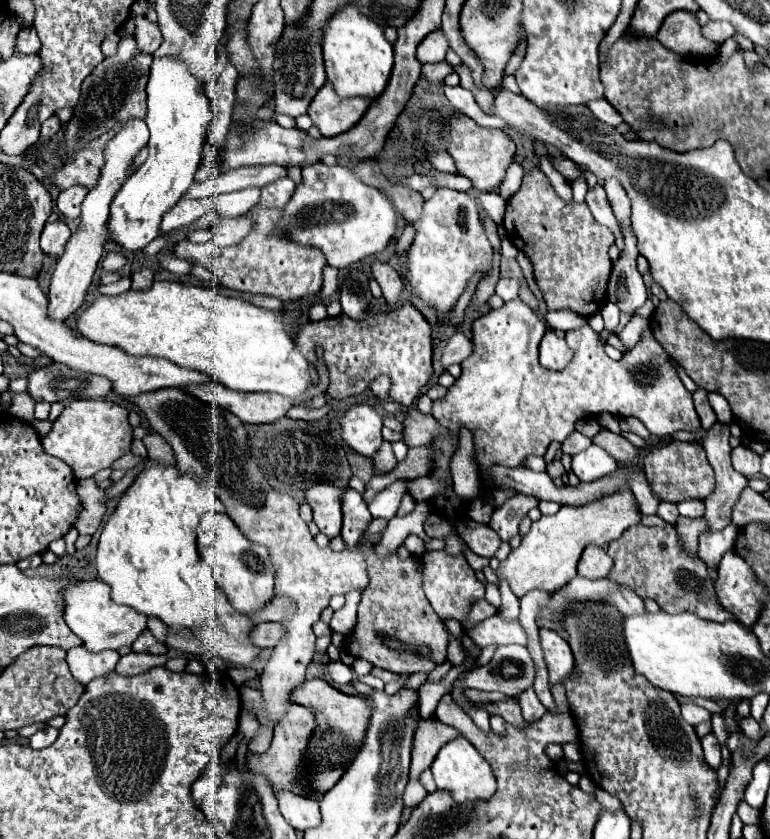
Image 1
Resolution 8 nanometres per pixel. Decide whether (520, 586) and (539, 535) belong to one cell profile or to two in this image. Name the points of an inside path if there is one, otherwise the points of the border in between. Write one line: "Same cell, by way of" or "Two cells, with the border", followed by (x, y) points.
Same cell, by way of (520, 581)

